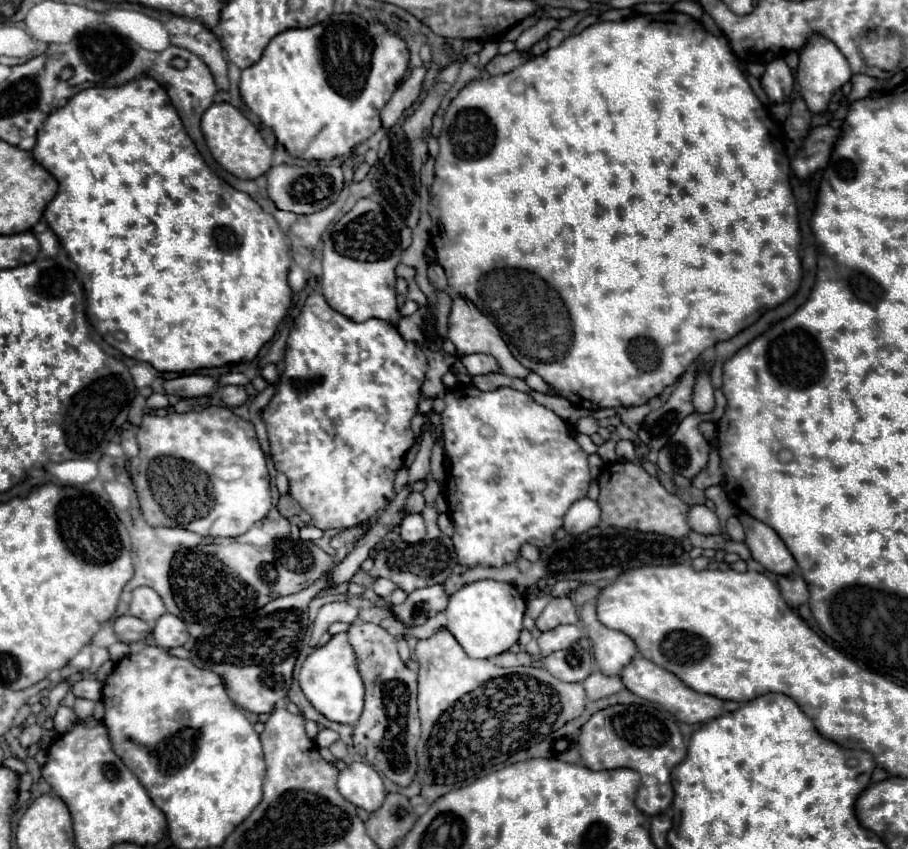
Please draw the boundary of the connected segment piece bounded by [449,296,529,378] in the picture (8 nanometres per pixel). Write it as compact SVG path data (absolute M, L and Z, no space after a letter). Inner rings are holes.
M453 296L453 306L451 306L451 314L449 314L449 340L455 344L459 356L467 356L467 354L491 354L497 364L501 366L501 372L507 376L517 376L517 378L525 378L529 374L527 368L523 368L509 352L507 344L503 342L497 326L467 298L463 296Z

